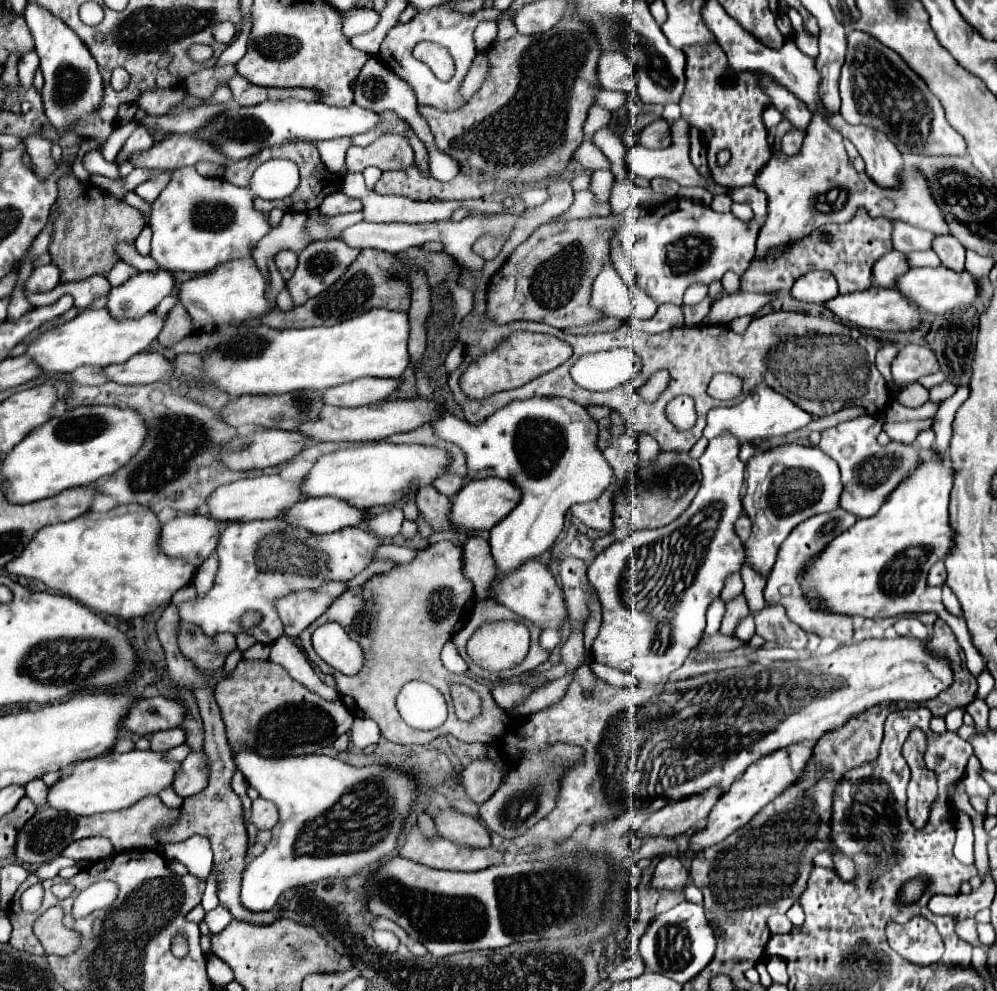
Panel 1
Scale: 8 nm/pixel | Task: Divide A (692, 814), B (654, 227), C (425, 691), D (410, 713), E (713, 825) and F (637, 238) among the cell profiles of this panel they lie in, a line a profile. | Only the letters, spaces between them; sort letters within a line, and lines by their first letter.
A
B F
C D
E

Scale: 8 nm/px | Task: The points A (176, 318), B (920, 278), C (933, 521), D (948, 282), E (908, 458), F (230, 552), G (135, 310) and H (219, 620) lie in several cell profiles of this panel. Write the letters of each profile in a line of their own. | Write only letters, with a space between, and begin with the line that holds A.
A
B D
C
E
F H
G

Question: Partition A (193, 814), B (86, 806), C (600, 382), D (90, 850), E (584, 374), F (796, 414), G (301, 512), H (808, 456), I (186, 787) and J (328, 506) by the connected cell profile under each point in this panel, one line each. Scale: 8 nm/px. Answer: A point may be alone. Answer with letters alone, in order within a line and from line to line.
A
B
C E
D
F
G J
H
I

